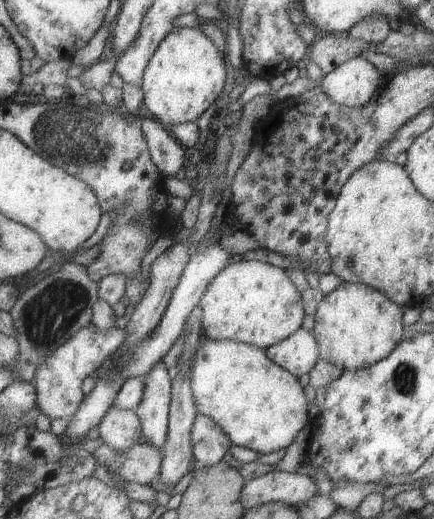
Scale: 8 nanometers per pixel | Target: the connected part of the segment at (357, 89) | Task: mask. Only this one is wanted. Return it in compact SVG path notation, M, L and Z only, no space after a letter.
M358 55L328 72L319 84L333 102L346 107L363 106L386 79L364 57Z

